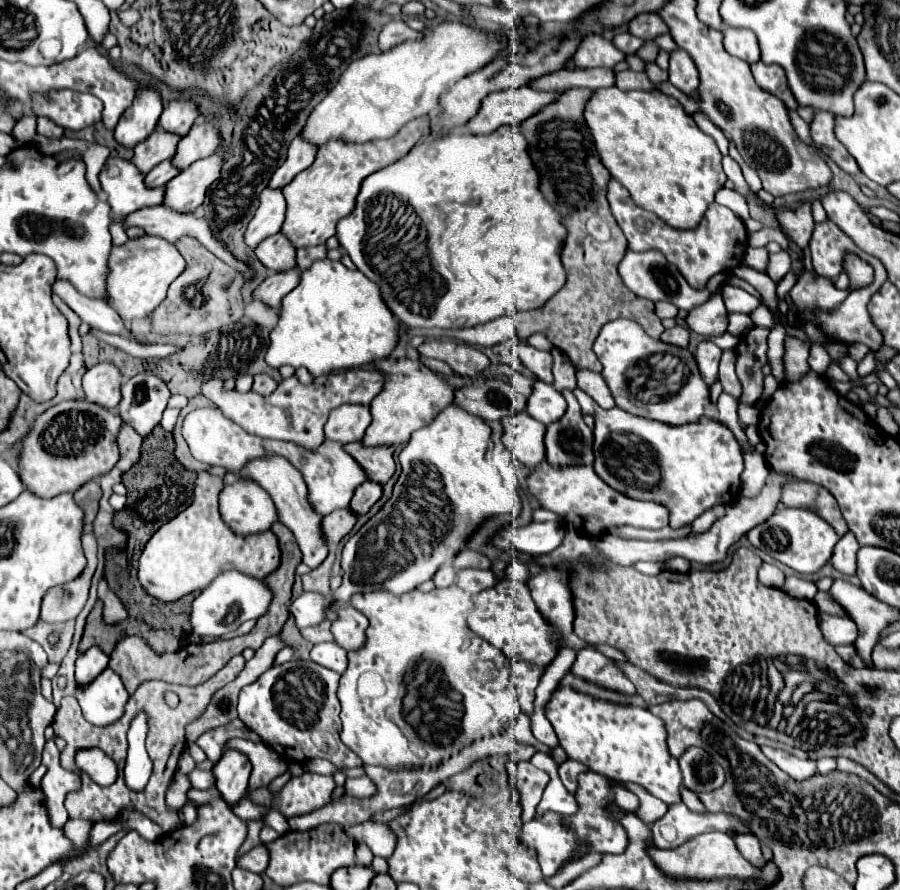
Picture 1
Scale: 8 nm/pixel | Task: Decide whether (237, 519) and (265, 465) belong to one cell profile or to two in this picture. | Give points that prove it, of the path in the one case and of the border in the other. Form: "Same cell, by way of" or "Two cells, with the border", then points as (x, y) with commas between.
Two cells, with the border (230, 484), (236, 483), (241, 479), (252, 479), (254, 482), (257, 482), (272, 497), (276, 505), (279, 521)

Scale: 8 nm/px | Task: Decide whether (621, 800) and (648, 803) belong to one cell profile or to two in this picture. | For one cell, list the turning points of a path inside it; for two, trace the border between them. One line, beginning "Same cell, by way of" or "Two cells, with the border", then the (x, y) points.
Two cells, with the border (621, 783), (621, 787), (627, 788), (630, 792), (633, 792), (639, 798), (640, 807), (636, 813)

